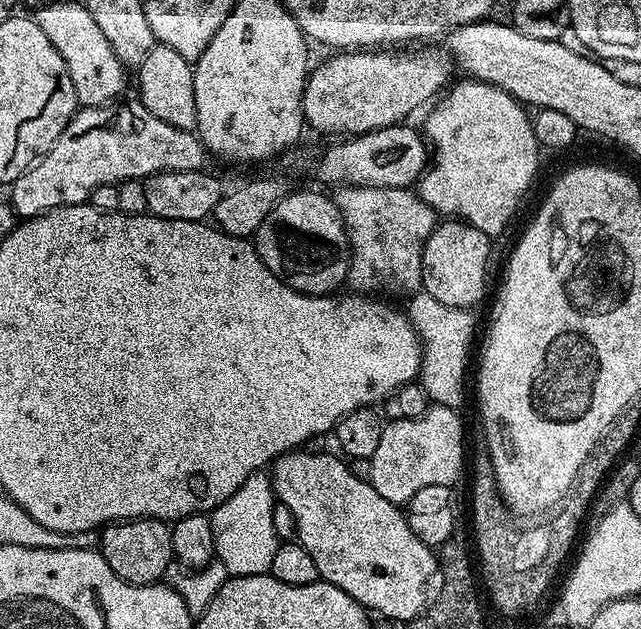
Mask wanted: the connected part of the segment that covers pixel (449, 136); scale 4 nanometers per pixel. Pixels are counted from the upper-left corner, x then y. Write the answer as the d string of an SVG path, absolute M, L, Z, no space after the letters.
M471 78L461 81L461 84L453 83L435 101L436 109L429 114L428 121L422 127L423 135L430 145L430 163L418 181L418 194L441 217L473 224L478 230L482 230L482 234L496 238L511 222L520 199L527 194L528 187L536 176L542 149L534 138L532 122L525 105L493 84Z

